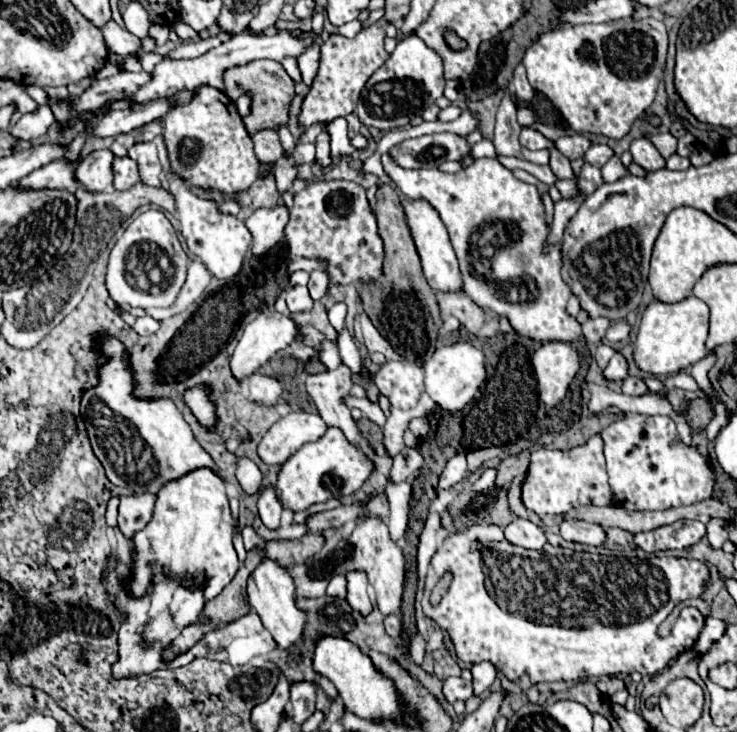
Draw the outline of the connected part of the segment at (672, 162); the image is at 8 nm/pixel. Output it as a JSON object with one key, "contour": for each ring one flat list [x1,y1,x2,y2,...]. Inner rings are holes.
{"contour":[[673,154,671,158,666,160,665,166,666,168,669,168,669,170,687,170,691,166,691,162,687,157,681,157,677,156,677,154]]}

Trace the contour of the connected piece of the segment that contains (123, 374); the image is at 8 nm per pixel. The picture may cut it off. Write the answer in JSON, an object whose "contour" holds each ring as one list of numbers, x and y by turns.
{"contour":[[109,332,95,336,93,350,103,358,103,364,97,366,97,386,81,394,81,416,91,448,115,486,157,494,165,480,183,476,193,468,207,466,219,474,211,456,195,440,173,400,135,396,135,372,127,348,115,336]]}

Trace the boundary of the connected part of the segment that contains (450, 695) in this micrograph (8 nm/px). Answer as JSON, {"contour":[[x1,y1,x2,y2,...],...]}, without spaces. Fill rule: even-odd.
{"contour":[[447,678,443,682,443,694,449,702,455,702,455,700,469,700,473,696,473,684,469,680,463,680,463,678]]}

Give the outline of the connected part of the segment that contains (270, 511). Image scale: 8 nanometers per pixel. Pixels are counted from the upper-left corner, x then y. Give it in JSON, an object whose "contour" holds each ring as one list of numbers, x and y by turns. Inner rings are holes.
{"contour":[[267,486,265,490,261,490,257,508,259,508,259,516,261,516,261,520,267,528,277,528,279,526,283,504,275,496,275,486]]}

